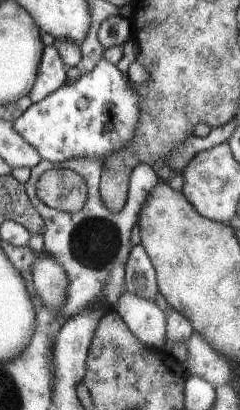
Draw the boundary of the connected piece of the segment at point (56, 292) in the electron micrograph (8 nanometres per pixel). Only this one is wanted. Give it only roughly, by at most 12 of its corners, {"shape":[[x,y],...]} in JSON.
{"shape":[[34,253],[30,276],[46,308],[66,298],[66,272],[50,254]]}

